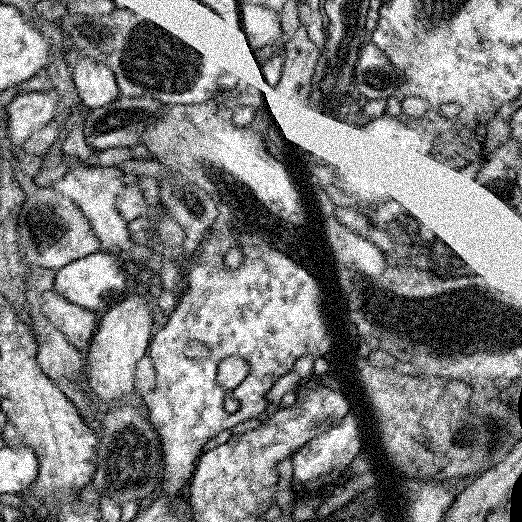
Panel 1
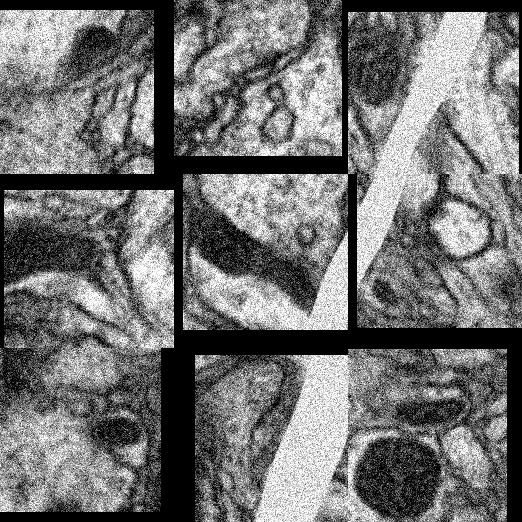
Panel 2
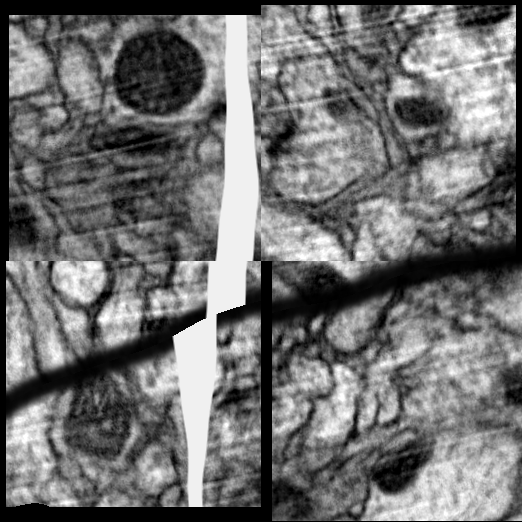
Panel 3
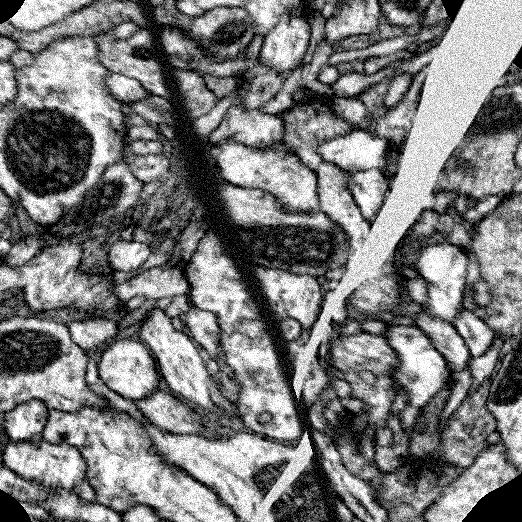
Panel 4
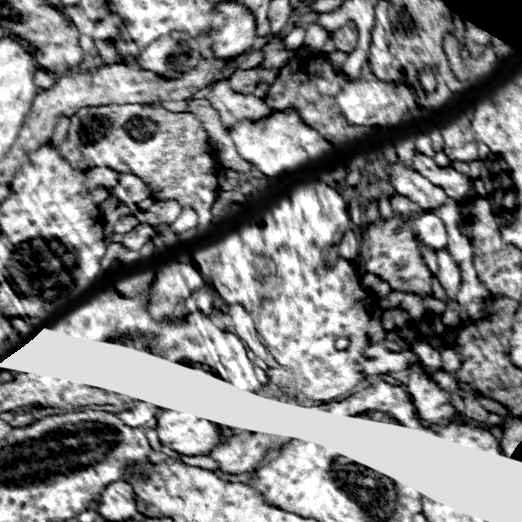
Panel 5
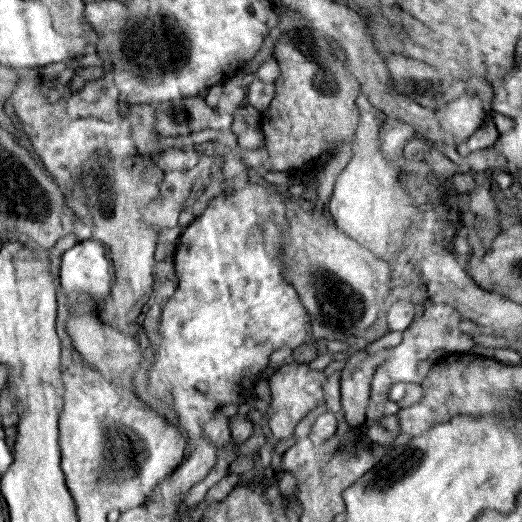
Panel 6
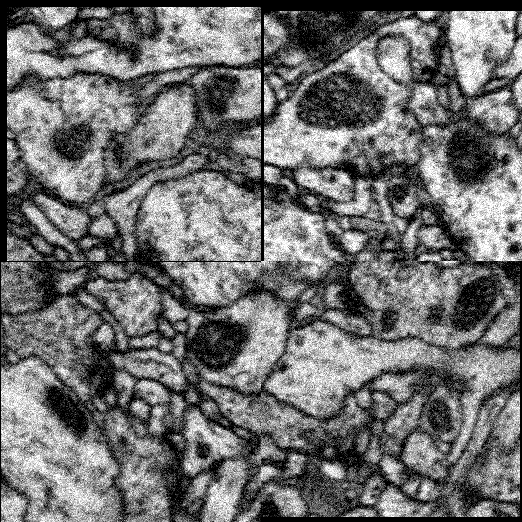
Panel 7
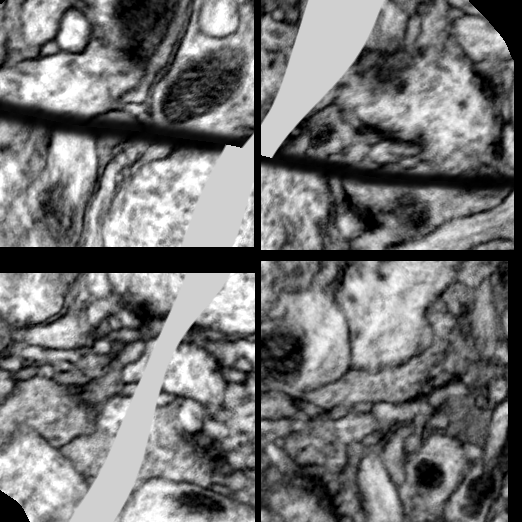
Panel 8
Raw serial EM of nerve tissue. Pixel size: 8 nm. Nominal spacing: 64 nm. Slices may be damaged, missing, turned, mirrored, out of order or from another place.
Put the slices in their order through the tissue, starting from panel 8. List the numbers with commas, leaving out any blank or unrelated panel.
8, 7, 6, 5, 4, 3, 2, 1

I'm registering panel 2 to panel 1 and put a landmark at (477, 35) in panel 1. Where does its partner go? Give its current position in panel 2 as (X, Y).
(23, 492)

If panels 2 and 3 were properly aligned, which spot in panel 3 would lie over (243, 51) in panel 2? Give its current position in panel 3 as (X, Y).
(256, 412)

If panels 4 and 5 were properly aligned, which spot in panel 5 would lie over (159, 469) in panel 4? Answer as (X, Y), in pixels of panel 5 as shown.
(241, 510)

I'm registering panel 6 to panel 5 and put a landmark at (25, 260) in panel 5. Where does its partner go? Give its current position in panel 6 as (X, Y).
(156, 28)

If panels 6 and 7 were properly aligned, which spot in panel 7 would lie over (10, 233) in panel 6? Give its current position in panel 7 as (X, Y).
(278, 20)

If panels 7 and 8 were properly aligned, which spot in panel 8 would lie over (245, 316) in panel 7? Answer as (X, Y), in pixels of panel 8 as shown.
(287, 308)

